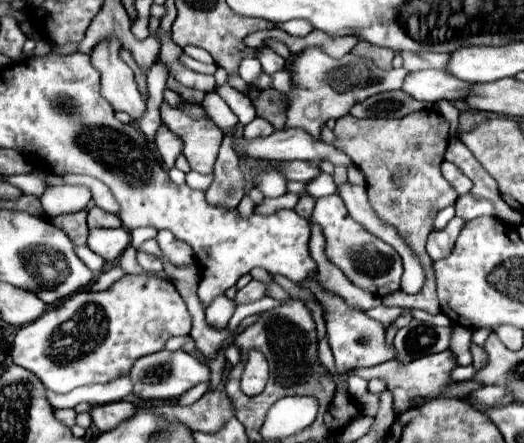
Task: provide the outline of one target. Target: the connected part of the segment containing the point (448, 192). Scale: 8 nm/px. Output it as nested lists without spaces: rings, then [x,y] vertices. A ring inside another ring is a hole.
[[[420,110],[412,112],[400,120],[384,120],[384,118],[368,118],[360,120],[352,114],[346,114],[336,120],[334,126],[334,146],[348,154],[352,164],[362,168],[368,182],[368,202],[374,208],[376,216],[382,222],[396,228],[396,232],[406,240],[406,244],[414,250],[418,260],[426,270],[426,282],[422,292],[410,295],[398,290],[382,297],[386,307],[420,308],[430,314],[438,314],[436,300],[436,280],[432,270],[432,260],[426,254],[426,236],[432,232],[432,218],[446,206],[454,204],[458,194],[440,174],[440,164],[444,160],[444,152],[448,146],[450,124],[436,110]]]

